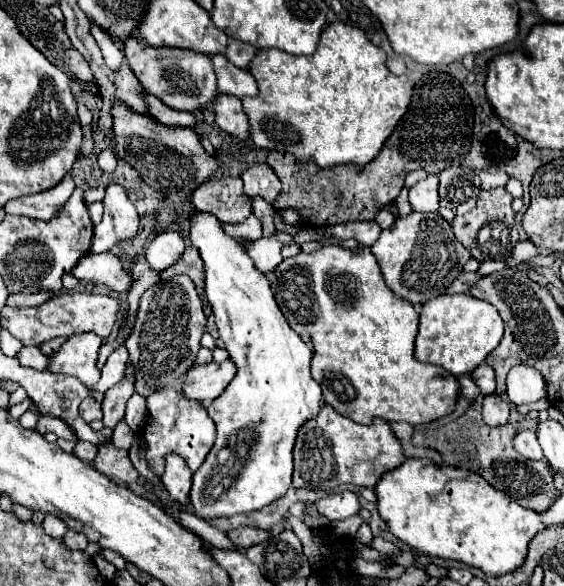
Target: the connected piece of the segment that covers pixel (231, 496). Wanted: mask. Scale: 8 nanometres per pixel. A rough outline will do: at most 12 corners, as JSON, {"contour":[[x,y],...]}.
{"contour":[[181,201],[237,375],[189,511],[257,511],[291,485],[321,409],[311,347],[217,217]]}

